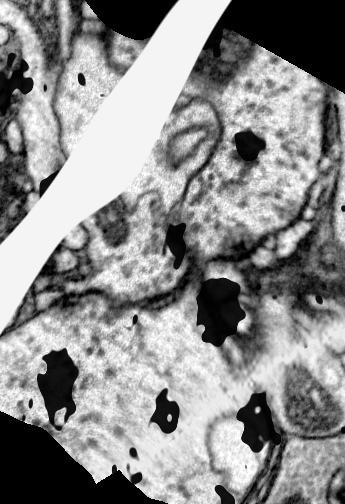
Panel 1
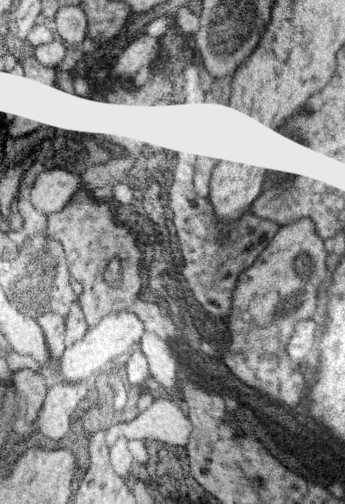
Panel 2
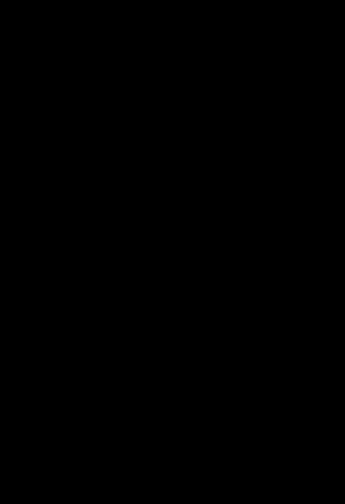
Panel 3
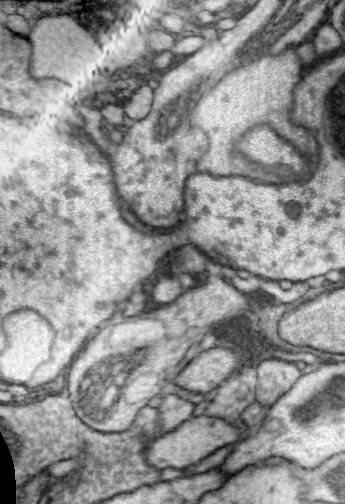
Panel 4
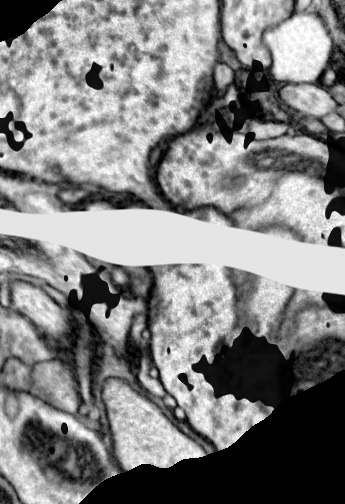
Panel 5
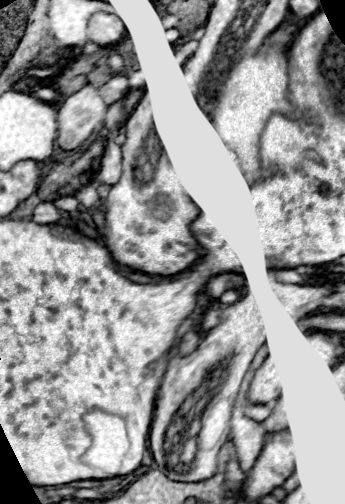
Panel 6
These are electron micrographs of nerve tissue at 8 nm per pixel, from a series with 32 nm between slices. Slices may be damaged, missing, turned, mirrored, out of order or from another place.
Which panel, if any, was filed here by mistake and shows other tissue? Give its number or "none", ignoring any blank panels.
2

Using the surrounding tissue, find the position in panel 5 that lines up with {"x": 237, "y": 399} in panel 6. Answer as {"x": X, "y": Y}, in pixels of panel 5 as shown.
{"x": 13, "y": 274}

